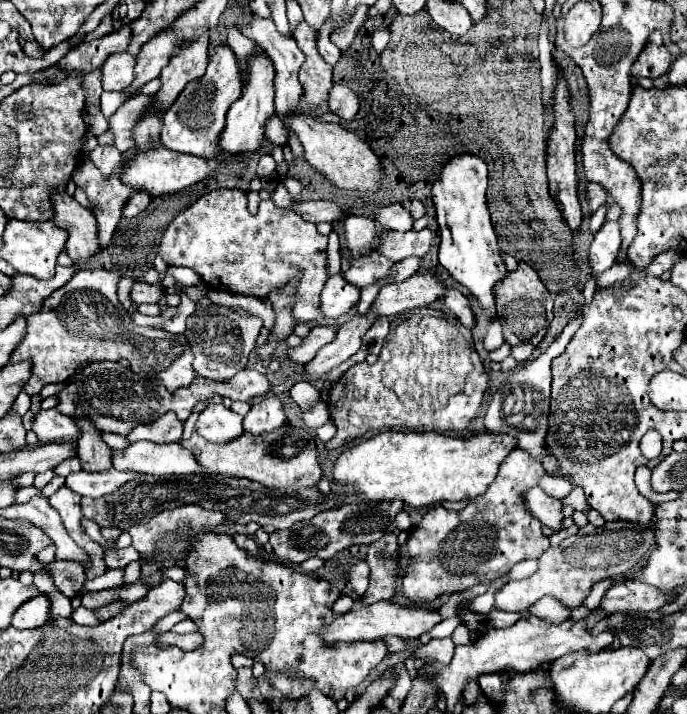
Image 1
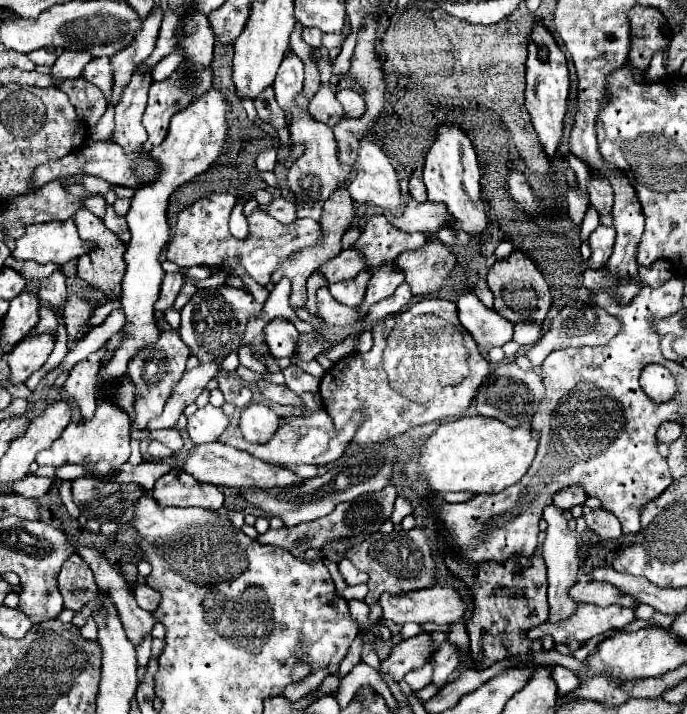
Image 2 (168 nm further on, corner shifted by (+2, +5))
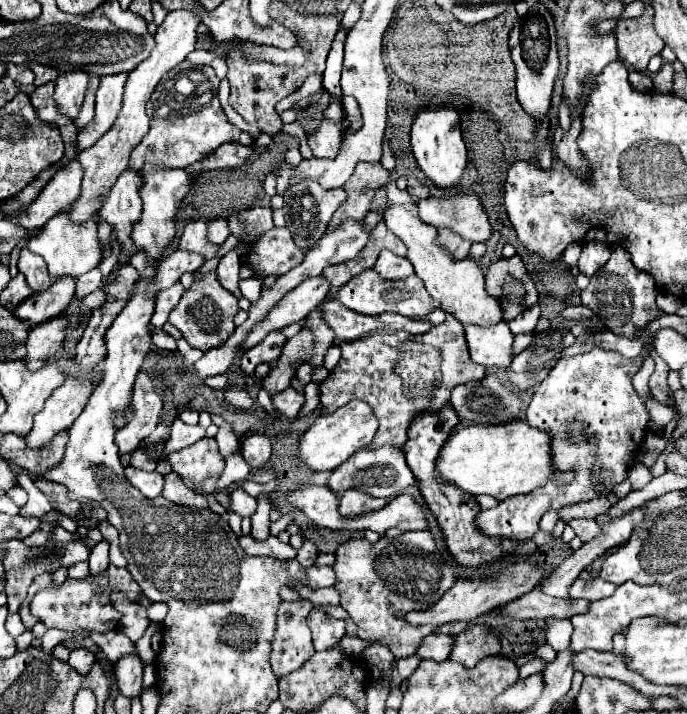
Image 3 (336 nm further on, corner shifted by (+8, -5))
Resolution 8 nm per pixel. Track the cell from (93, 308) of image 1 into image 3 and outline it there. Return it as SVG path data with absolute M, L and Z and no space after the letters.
M139 373L135 387L133 387L131 403L135 407L135 415L123 429L117 431L117 439L115 439L115 443L119 447L119 455L133 453L139 447L139 443L145 437L149 437L157 427L157 419L163 409L163 401L161 401L157 383L149 375Z

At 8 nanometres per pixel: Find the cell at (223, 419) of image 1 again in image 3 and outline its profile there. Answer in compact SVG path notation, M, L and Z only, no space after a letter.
M177 419L177 421L173 423L173 427L171 427L171 437L169 437L169 441L165 443L165 451L163 451L163 453L165 453L165 457L167 457L169 453L181 451L181 449L185 449L185 447L197 443L197 441L203 439L203 437L205 437L205 429L203 429L201 425L191 427L191 425L185 425L181 419Z

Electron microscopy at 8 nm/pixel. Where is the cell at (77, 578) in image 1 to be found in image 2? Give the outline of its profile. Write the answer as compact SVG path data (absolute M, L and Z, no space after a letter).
M75 553L61 567L59 589L61 589L61 593L65 597L73 597L75 595L75 605L65 605L65 609L73 609L73 611L79 611L99 591L95 581L93 581L91 569Z

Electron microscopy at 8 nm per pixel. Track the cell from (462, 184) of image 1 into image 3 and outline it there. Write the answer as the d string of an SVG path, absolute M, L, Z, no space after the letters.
M433 107L433 109L421 109L411 125L411 151L421 167L421 171L441 189L457 187L465 163L467 163L467 149L461 137L459 127L459 111L453 107Z

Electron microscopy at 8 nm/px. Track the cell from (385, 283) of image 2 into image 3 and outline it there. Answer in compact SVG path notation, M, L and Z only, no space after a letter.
M381 251L377 263L375 263L375 271L385 277L385 279L403 279L413 275L413 265L407 257L397 257L391 251Z

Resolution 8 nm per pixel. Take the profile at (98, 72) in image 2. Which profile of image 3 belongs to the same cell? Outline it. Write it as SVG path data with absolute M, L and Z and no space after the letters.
M71 71L71 73L61 73L55 81L55 103L57 109L67 115L71 121L77 119L77 109L83 105L83 97L89 85L89 75L83 71Z

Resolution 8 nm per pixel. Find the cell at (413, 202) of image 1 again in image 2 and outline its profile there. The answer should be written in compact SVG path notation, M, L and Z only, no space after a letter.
M413 177L413 179L409 181L409 193L411 193L411 195L413 195L413 199L415 199L415 201L419 201L419 203L427 201L425 185L423 185L423 181L421 181L421 179L417 179L417 177Z

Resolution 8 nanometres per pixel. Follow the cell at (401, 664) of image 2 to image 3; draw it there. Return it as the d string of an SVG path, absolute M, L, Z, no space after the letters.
M433 633L423 639L419 647L419 655L423 659L435 659L435 661L445 661L449 657L449 651L453 647L453 637L445 633Z

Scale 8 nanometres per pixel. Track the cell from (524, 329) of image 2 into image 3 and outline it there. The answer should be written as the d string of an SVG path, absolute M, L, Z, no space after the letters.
M533 305L533 307L527 307L523 309L513 321L509 321L509 329L513 335L519 335L519 333L529 333L535 329L539 321L539 305Z

